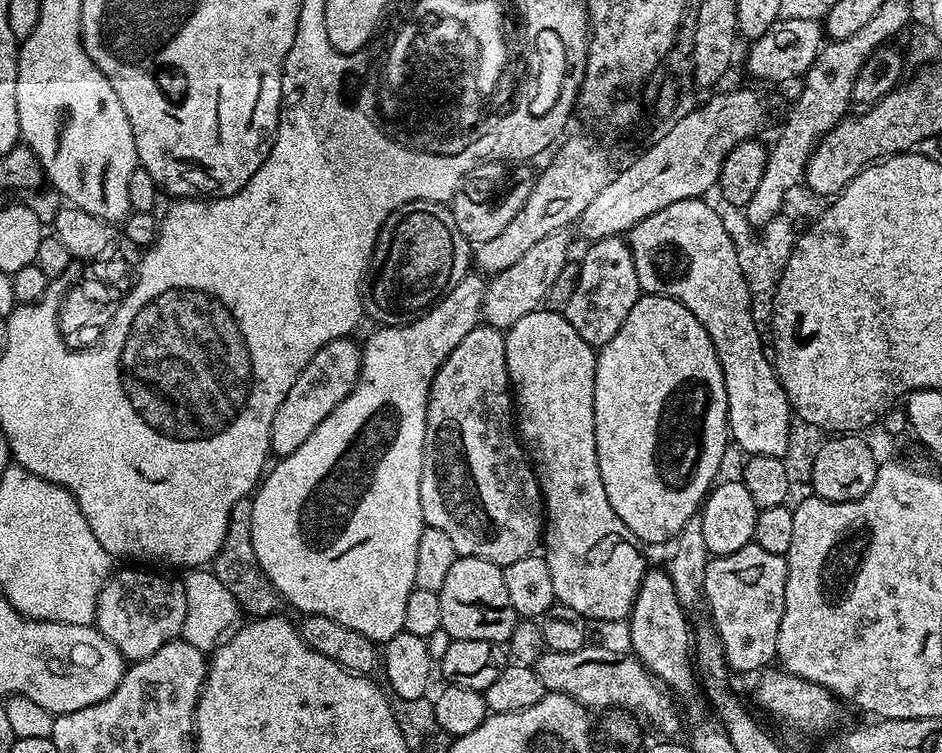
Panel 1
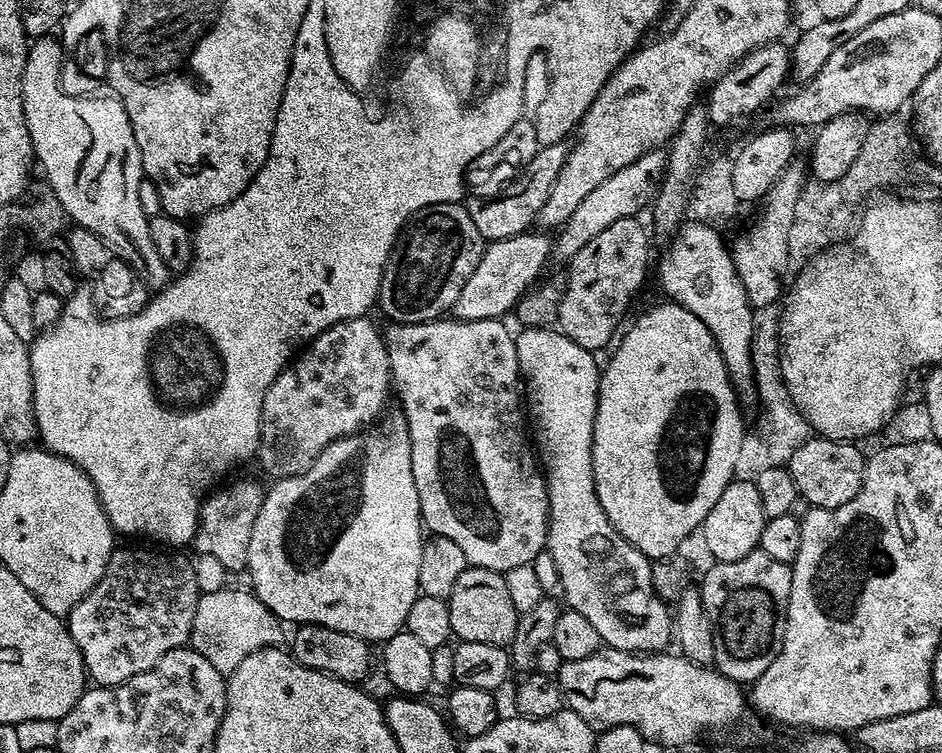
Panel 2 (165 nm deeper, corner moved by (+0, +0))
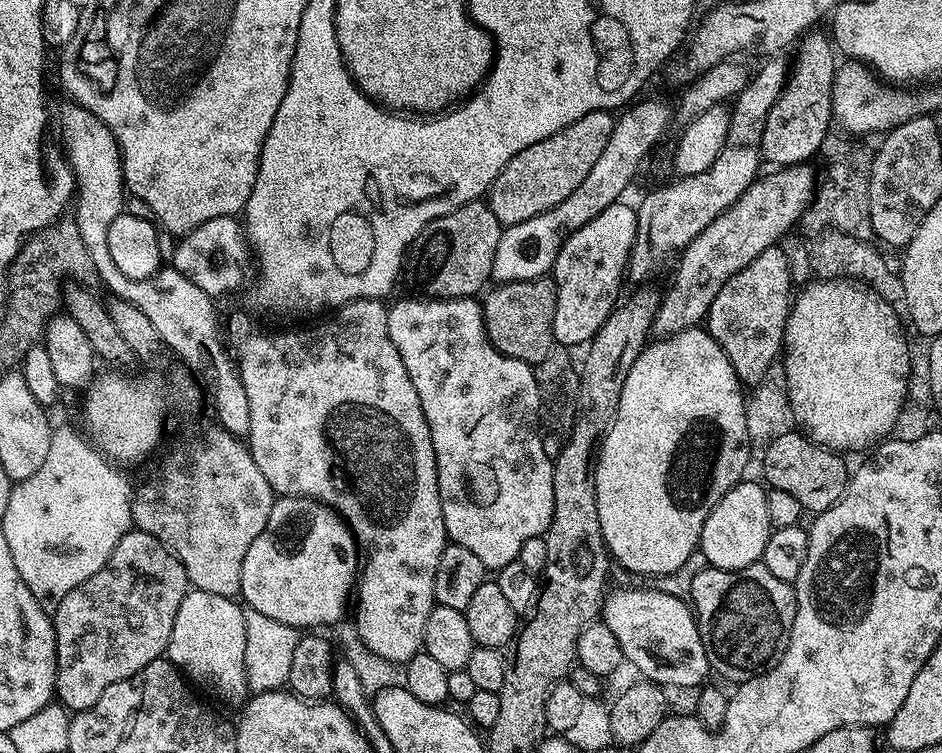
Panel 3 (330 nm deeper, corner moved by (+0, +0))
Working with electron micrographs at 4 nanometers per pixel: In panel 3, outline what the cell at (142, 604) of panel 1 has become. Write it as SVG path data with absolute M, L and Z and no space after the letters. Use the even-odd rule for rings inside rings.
M132 528L122 536L114 554L82 586L74 586L56 607L52 625L56 631L55 699L75 714L90 710L114 682L130 678L167 653L170 630L182 598L190 591L188 575L153 535Z

